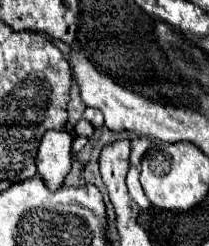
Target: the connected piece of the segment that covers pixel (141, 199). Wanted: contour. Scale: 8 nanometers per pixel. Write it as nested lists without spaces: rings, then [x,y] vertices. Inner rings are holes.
[[[135,165],[129,169],[127,189],[129,189],[131,199],[139,205],[139,209],[149,209],[151,207],[151,201],[147,201],[147,195],[143,193],[143,187],[141,187],[141,181],[139,181],[139,167],[135,167]]]

